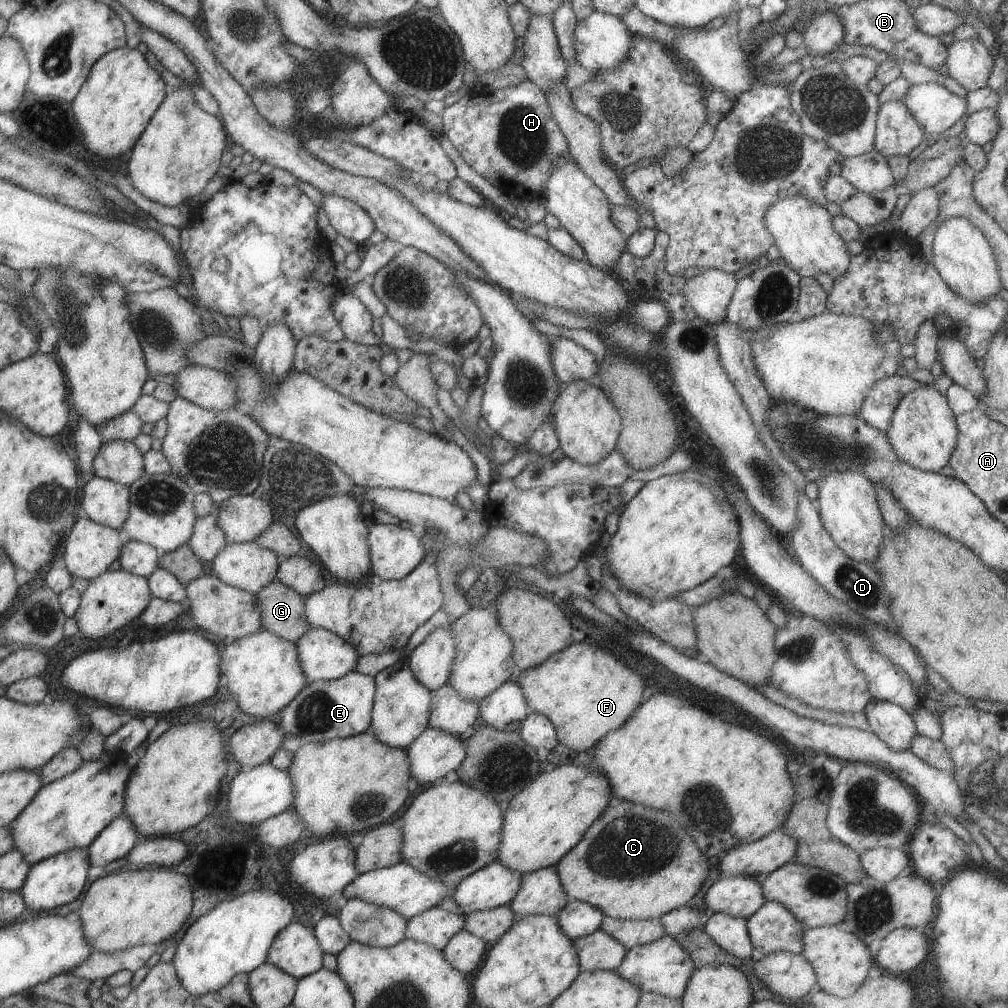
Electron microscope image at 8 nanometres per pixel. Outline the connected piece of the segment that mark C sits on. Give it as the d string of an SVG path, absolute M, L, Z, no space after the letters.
M612 796L582 840L557 862L556 868L569 901L591 904L606 917L635 921L659 919L675 908L688 906L708 876L708 858L668 812Z

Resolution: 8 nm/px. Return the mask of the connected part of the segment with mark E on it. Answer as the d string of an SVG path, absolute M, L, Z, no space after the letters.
M350 671L331 681L312 681L281 711L280 724L286 733L298 737L303 743L325 743L332 739L345 739L370 730L371 714L376 694L373 676Z

